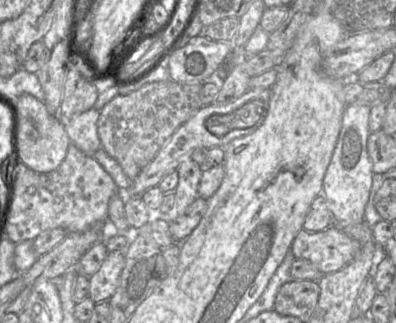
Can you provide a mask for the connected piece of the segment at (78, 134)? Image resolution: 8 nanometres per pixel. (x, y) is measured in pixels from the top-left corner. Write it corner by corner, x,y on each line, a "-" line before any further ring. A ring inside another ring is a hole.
91,108
76,117
62,117
60,119
71,143
89,156
93,156
101,148
97,127
99,115
100,110

